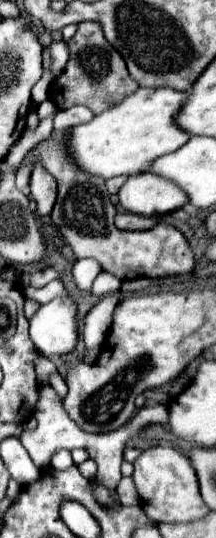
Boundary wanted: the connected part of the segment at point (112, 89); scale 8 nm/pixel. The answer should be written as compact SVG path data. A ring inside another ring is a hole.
M95 21L79 23L77 33L67 41L67 47L69 47L67 67L57 77L57 81L53 81L49 87L49 99L59 109L69 109L73 105L85 105L95 115L99 115L107 107L121 103L125 97L129 97L131 93L135 93L139 89L135 79L131 79L123 57L103 37L103 29L99 23L95 23Z

